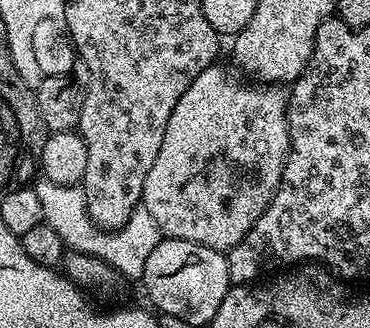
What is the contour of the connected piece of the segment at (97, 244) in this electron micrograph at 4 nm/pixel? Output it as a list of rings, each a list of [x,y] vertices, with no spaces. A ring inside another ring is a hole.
[[[45,178],[35,179],[32,187],[40,198],[44,223],[52,226],[56,234],[60,234],[69,251],[87,252],[90,256],[99,256],[104,262],[112,265],[119,277],[126,279],[127,276],[134,282],[141,281],[144,266],[148,263],[148,254],[152,254],[159,240],[163,239],[161,230],[146,208],[139,206],[123,228],[117,228],[115,232],[103,232],[101,228],[94,227],[89,219],[84,218],[81,187],[56,186],[56,182],[48,182]]]

